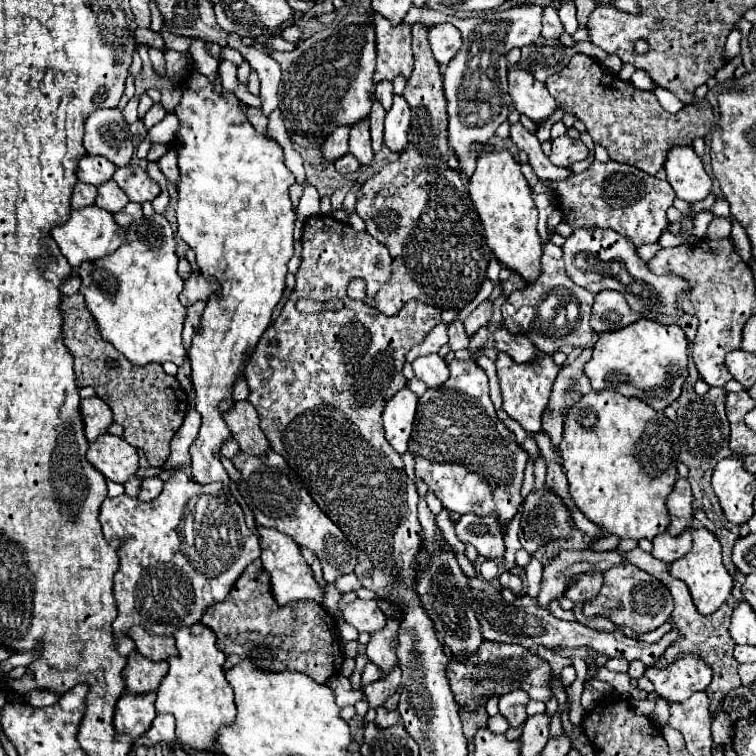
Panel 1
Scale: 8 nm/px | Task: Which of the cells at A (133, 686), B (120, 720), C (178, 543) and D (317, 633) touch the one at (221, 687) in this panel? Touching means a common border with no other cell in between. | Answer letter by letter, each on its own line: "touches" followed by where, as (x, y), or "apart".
A: touches (164, 677)
B: touches (154, 703)
C: touches (185, 626)
D: touches (216, 643)

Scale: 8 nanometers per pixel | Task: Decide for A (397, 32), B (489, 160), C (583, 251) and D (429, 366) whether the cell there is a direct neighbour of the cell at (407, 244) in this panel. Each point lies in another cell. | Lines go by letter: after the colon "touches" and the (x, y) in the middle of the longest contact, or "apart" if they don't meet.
A: touches (412, 52)
B: touches (480, 220)
C: apart
D: apart

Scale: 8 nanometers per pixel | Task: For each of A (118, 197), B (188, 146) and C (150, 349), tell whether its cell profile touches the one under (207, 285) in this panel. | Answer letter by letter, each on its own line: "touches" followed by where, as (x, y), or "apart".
A: apart
B: touches (216, 282)
C: touches (178, 295)

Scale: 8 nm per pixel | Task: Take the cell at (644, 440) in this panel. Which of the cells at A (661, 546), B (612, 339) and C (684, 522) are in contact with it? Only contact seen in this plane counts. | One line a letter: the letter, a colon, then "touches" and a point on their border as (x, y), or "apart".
A: touches (659, 534)
B: touches (628, 396)
C: touches (667, 505)

